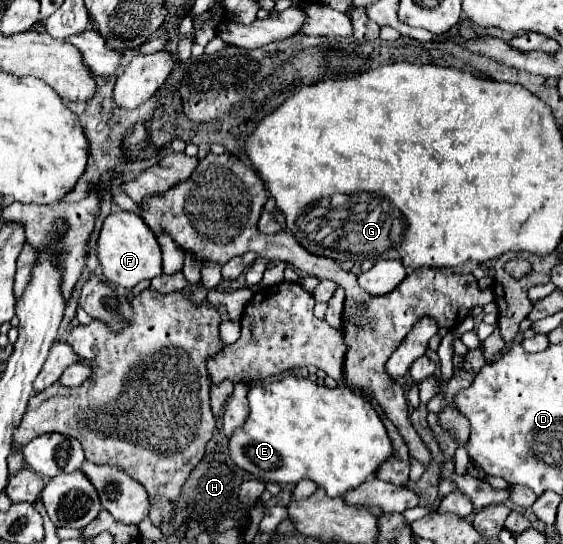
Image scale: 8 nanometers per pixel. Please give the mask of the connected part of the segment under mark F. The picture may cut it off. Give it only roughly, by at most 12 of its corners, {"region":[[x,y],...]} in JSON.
{"region":[[131,212],[105,218],[103,276],[123,288],[161,274],[161,248]]}

